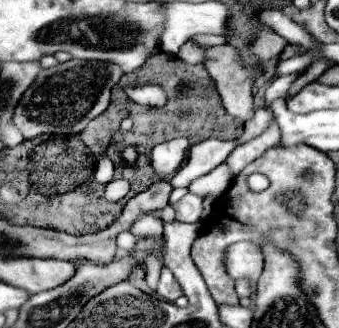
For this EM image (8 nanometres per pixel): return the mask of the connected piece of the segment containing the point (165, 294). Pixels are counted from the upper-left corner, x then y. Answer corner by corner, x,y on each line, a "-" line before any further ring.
163,267
163,269
161,269
161,277
159,277
157,291
159,291
159,295
161,295
165,301
171,301
171,303
173,303
177,297
181,297
181,295
183,295
183,291
181,291
179,283
175,281
173,273
171,273
167,267

